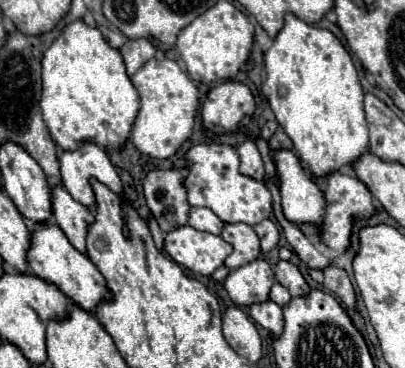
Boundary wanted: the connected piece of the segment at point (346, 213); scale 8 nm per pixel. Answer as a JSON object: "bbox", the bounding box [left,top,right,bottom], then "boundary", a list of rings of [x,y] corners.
{"bbox":[296,171,374,253],"boundary":[[[334,171],[334,173],[328,173],[324,175],[322,179],[320,177],[314,177],[312,175],[312,181],[316,185],[320,185],[320,181],[324,183],[324,199],[326,199],[326,213],[322,217],[322,223],[300,223],[296,225],[304,235],[314,235],[320,243],[324,243],[326,247],[338,251],[338,253],[344,253],[350,245],[350,229],[352,229],[352,217],[354,215],[360,215],[360,217],[370,217],[374,213],[374,205],[372,205],[372,195],[370,191],[366,189],[366,185],[354,177],[354,175],[344,175],[340,171]]]}

